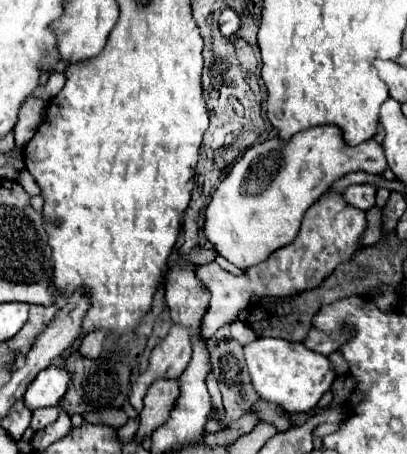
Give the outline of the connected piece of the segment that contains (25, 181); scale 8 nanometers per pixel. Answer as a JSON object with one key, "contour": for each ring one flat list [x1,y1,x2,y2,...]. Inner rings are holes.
{"contour":[[27,170,20,171,16,181,25,189,25,191,30,196,40,194,40,188]]}

